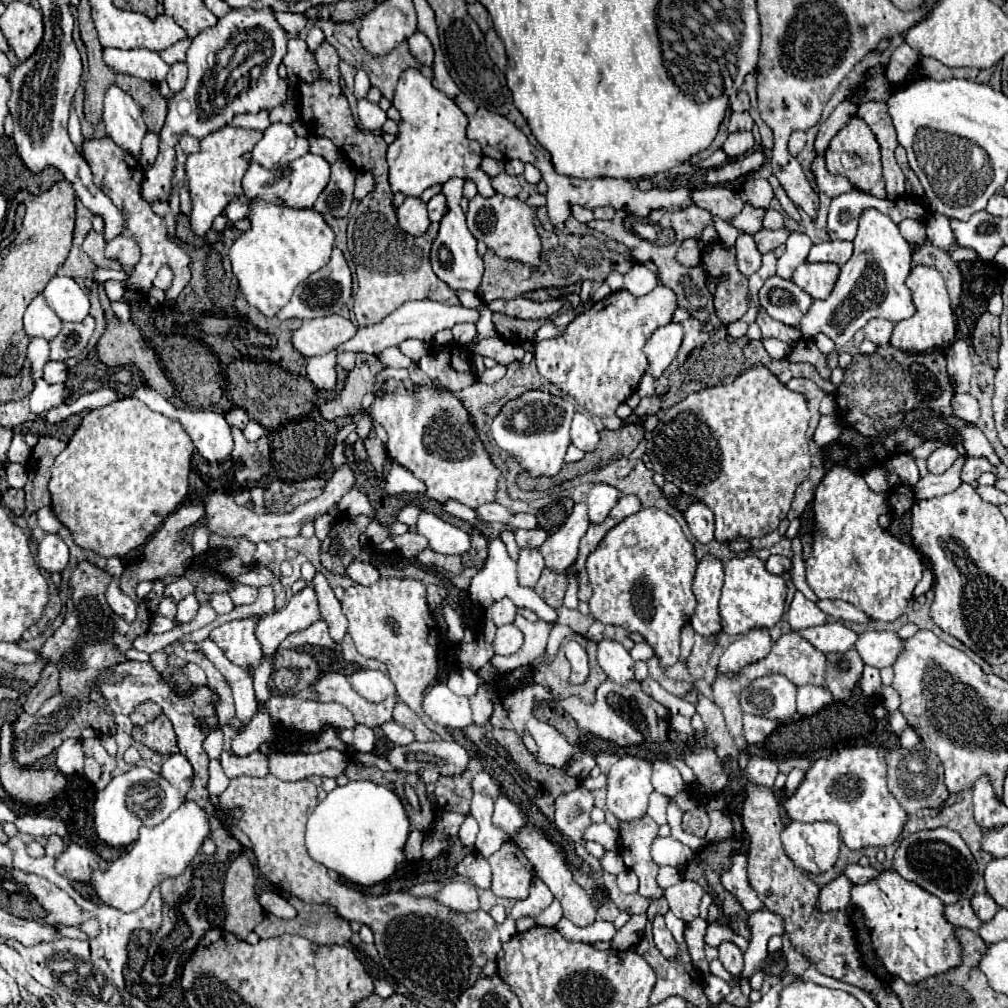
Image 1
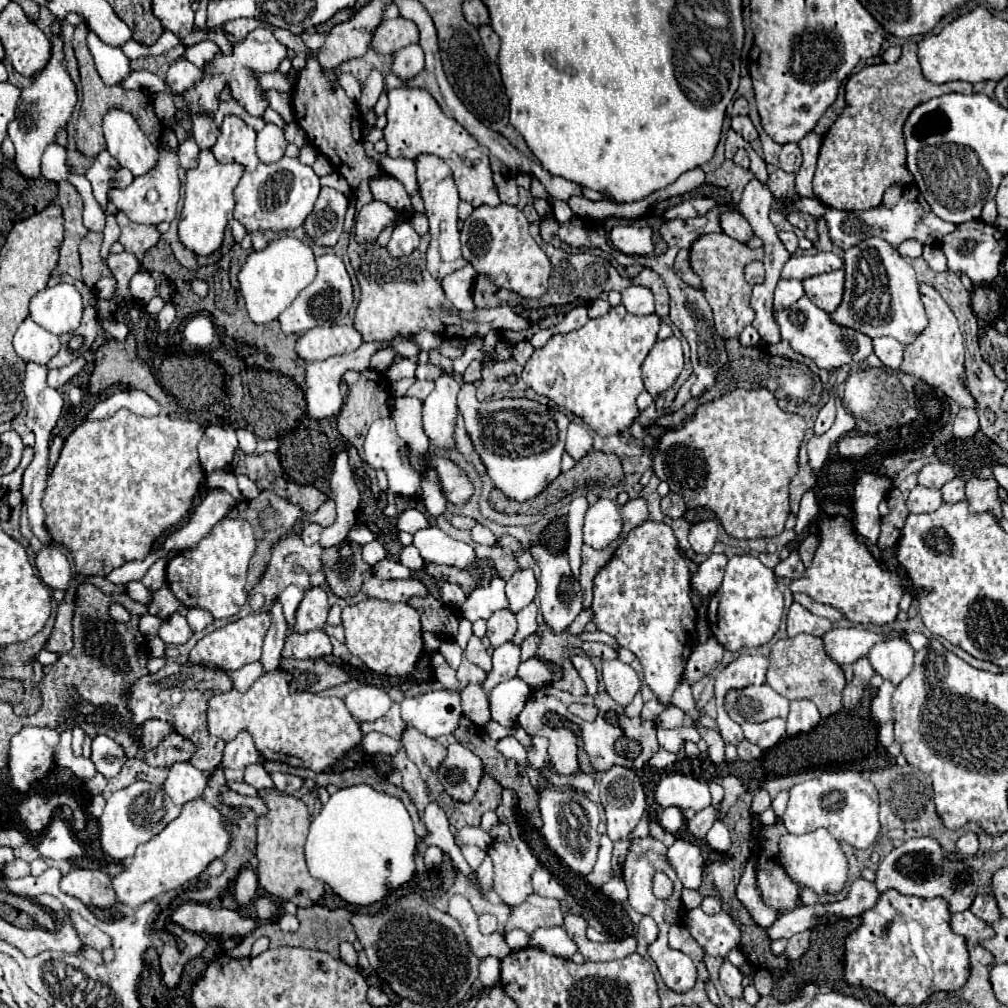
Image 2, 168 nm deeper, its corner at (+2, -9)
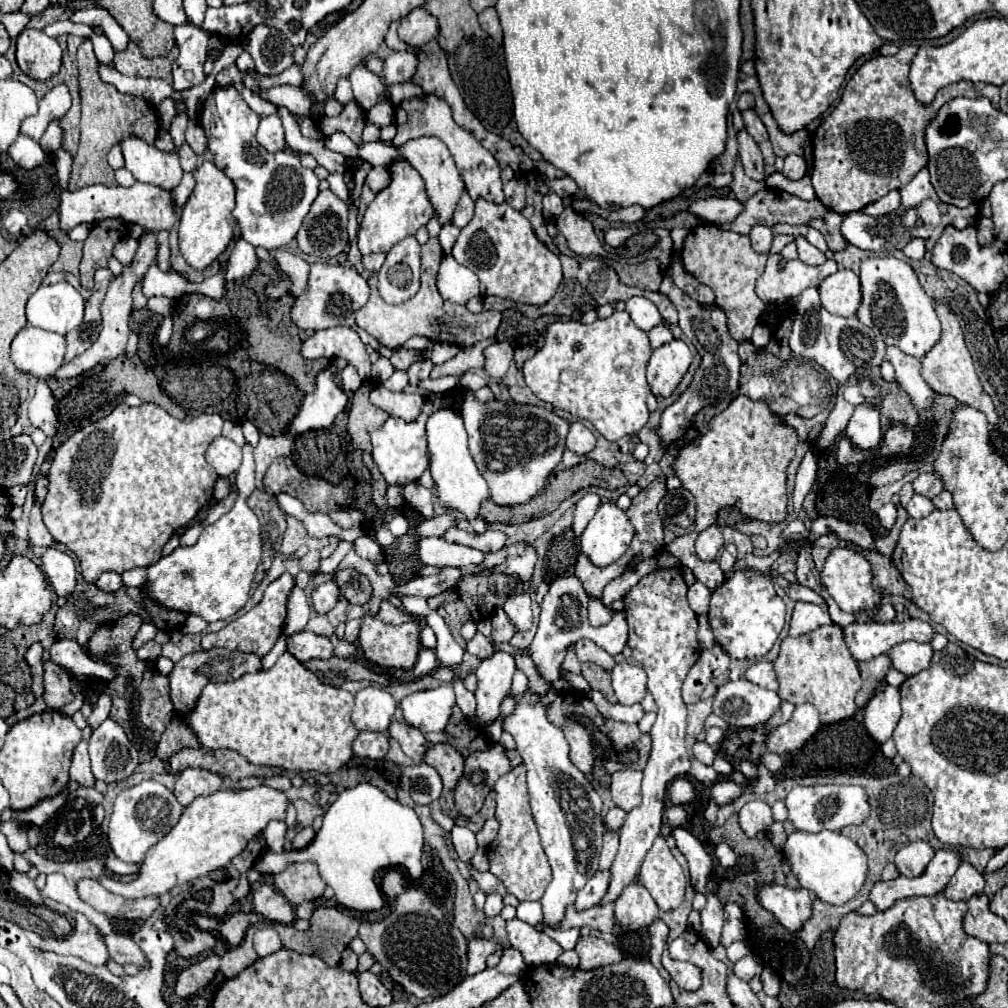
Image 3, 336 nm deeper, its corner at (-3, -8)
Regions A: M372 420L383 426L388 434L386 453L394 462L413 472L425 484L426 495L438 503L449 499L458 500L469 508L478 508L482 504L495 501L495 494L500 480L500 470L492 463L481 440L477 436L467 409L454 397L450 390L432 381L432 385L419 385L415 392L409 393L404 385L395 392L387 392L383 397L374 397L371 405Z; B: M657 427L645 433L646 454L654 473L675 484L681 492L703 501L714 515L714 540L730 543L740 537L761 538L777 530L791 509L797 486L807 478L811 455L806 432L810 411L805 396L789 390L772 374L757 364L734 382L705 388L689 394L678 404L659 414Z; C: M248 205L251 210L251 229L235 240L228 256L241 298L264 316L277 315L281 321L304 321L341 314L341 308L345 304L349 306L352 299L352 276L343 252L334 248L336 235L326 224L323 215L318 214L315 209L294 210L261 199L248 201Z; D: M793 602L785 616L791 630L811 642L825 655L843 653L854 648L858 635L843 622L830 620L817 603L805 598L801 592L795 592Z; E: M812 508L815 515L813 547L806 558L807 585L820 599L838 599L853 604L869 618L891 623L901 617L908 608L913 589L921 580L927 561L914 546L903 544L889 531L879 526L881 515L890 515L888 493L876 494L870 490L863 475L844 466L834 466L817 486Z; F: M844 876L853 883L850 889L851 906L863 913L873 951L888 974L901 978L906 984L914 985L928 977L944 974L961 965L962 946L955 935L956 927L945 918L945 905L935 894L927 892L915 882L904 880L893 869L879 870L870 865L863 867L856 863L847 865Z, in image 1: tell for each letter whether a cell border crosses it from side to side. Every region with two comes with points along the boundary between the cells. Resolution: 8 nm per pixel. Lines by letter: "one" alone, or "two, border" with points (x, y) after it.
A: one
B: one
C: two, border (334, 248), (328, 260), (292, 292), (288, 302), (275, 314)
D: two, border (829, 619), (827, 622), (804, 627), (798, 631)
E: one
F: two, border (883, 870), (877, 877), (869, 879), (865, 883), (853, 885)

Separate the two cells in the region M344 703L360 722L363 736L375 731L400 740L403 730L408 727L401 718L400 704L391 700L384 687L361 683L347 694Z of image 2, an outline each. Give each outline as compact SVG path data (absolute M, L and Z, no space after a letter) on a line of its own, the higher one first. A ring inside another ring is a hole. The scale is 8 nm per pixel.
M361 683L347 694L344 703L357 722L374 722L387 714L394 702L386 688Z
M394 702L391 705L390 711L383 715L383 717L376 719L374 722L360 722L359 727L363 736L375 731L400 740L403 730L408 727L408 724L401 718L400 704Z

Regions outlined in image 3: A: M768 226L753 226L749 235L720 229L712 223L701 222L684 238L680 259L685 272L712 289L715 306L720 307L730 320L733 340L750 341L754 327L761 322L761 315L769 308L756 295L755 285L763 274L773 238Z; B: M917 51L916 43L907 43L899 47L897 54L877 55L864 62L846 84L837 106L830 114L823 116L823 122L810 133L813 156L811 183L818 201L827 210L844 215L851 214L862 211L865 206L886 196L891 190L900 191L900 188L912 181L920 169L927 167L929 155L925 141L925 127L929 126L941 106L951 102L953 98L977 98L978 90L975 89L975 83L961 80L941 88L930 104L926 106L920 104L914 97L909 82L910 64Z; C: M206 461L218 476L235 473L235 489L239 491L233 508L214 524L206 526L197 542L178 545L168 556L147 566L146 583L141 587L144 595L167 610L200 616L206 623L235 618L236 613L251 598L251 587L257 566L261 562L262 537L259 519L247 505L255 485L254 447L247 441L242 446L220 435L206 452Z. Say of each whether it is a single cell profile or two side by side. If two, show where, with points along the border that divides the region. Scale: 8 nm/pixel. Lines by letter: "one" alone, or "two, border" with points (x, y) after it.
A: two, border (749, 235), (750, 245), (759, 253), (766, 255)
B: one
C: two, border (242, 446), (242, 458), (236, 472)

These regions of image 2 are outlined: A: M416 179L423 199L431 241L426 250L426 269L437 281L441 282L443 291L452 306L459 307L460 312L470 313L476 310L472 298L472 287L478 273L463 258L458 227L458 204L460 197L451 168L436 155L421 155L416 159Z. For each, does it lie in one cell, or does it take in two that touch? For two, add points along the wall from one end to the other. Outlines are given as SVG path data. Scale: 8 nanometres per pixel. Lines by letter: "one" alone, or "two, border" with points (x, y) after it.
A: two, border (468, 264), (447, 274), (441, 282)

